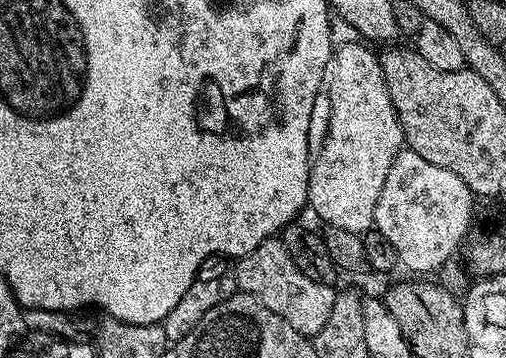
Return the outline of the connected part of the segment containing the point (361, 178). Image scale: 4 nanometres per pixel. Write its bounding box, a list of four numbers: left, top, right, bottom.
[307,41,404,236]

